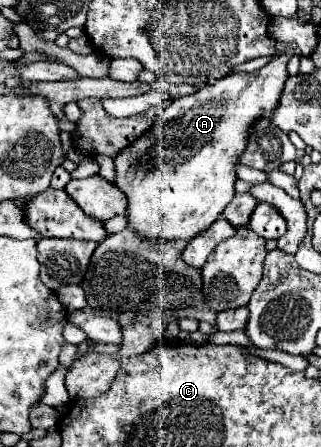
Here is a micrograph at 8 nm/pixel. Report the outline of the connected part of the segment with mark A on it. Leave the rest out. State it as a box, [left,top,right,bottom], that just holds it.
[116,49,296,241]

